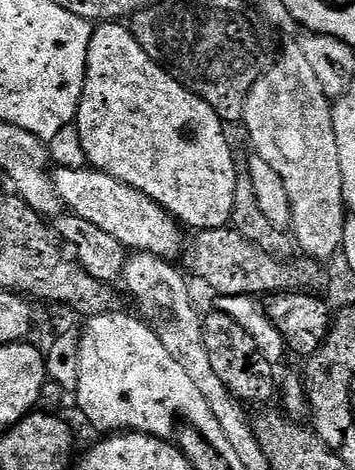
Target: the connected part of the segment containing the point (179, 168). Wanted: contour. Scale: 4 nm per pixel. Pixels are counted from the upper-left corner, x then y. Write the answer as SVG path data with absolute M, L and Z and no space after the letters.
M101 22L93 29L93 37L87 50L87 62L85 63L85 85L81 95L81 105L77 108L75 131L81 139L80 151L90 160L92 167L98 172L106 172L121 180L127 186L147 194L156 204L160 204L170 216L176 218L182 225L190 224L193 230L223 228L233 219L234 200L236 198L236 184L239 173L238 166L233 165L233 152L229 149L229 140L225 137L226 125L223 123L216 110L203 98L189 91L176 76L170 74L160 64L155 63L144 50L139 42L129 31L128 27L121 22Z

